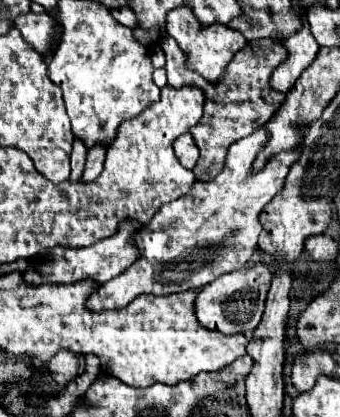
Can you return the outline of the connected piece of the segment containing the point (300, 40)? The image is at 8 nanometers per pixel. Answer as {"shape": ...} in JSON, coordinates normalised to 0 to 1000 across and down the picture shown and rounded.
{"shape":[[[879,67],[868,86],[850,86],[844,96],[832,96],[832,110],[844,115],[844,139],[832,144],[832,153],[809,163],[791,197],[797,197],[797,211],[838,225],[856,216],[856,206],[885,182],[885,173],[921,149],[938,120],[938,106],[926,106],[926,91],[915,86],[909,67]]]}

